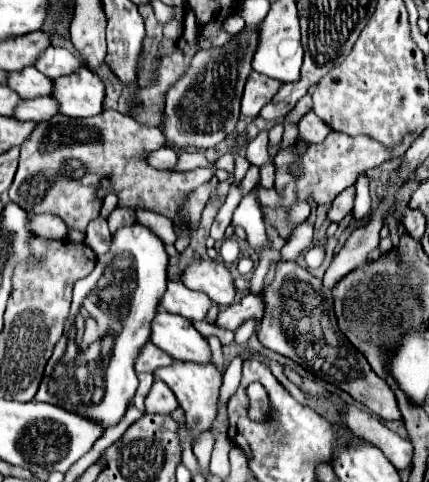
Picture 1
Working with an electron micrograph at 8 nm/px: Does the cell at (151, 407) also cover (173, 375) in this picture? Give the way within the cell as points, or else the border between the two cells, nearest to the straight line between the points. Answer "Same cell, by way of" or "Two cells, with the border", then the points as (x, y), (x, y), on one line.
Two cells, with the border (154, 378), (160, 379), (164, 384), (168, 385), (179, 405)

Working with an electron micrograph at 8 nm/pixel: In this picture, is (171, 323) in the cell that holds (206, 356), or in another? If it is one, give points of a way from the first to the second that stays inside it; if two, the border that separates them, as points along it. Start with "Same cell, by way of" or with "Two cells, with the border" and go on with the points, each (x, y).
Same cell, by way of (187, 340)

